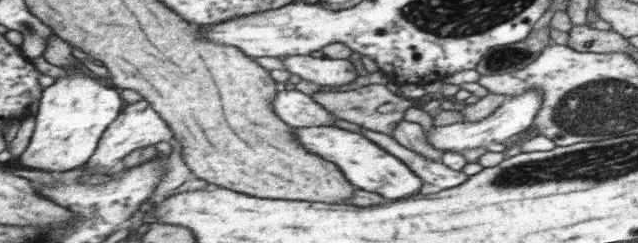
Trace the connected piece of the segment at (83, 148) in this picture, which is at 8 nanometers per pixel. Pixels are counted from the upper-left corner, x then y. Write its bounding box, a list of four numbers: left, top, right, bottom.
[20,68,127,172]

